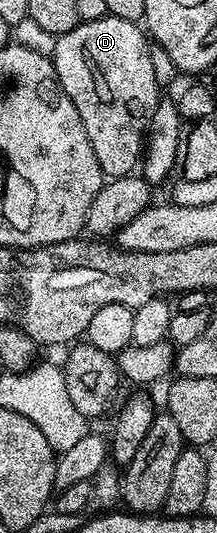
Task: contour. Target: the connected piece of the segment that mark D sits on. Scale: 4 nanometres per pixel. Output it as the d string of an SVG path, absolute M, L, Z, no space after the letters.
M111 16L89 22L81 21L70 32L57 37L56 47L50 57L60 87L66 96L70 96L74 108L78 110L78 116L82 118L82 128L86 128L86 136L90 136L90 148L94 148L94 156L98 158L105 179L124 178L133 173L141 161L145 131L151 114L162 98L161 87L154 80L152 51L145 31L135 22Z

